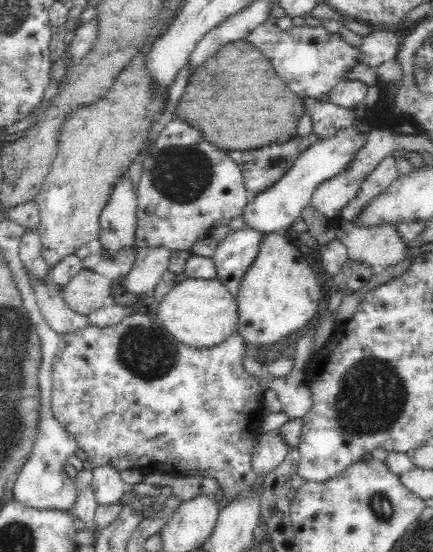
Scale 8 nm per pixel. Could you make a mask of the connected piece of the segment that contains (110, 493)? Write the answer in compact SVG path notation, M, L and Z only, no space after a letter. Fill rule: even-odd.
M109 464L93 466L92 486L99 505L114 504L122 498L122 494L128 489L122 480L120 470Z

